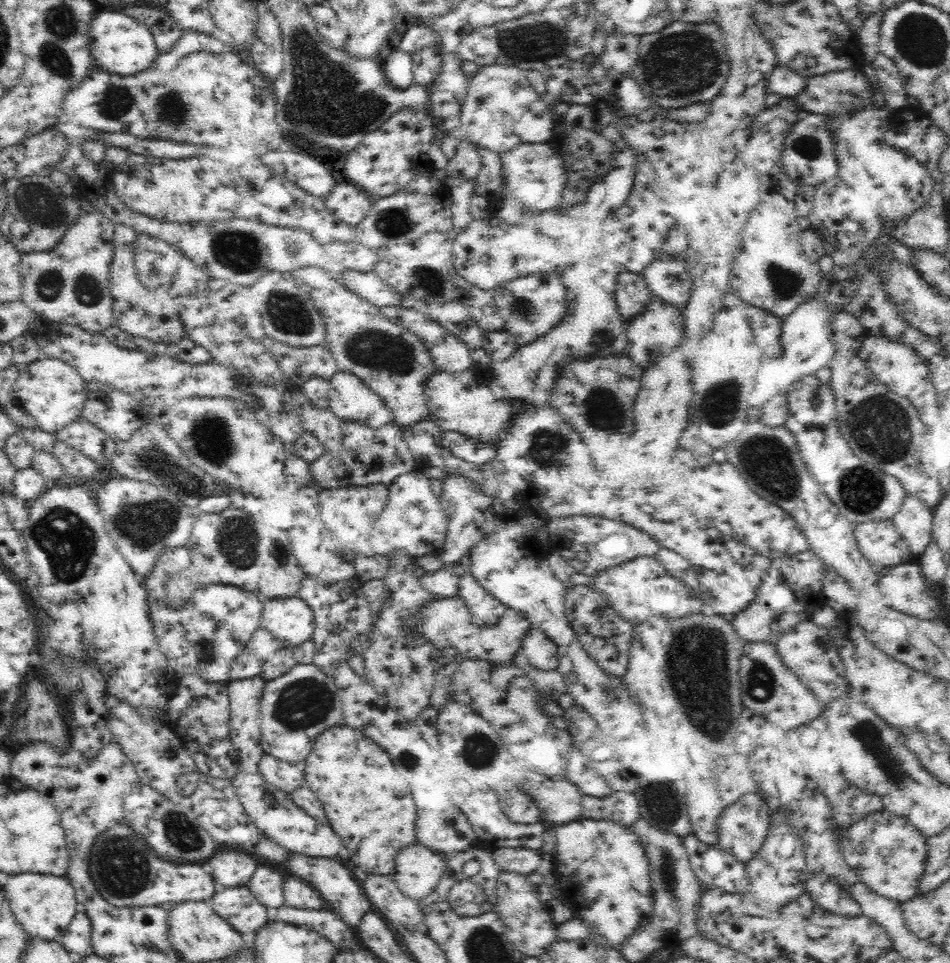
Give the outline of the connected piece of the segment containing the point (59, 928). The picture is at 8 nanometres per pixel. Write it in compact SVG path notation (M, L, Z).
M23 873L10 876L6 882L6 898L16 921L30 937L42 940L56 941L64 936L67 926L80 909L74 890L70 882L60 876Z

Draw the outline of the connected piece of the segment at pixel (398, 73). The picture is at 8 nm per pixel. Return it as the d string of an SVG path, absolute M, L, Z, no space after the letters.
M393 45L381 55L382 67L387 79L395 86L408 88L415 84L413 81L414 63L411 53L399 50Z

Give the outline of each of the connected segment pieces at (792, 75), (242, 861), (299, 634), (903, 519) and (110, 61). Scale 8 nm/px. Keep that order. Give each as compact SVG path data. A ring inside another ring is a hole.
M777 63L766 78L765 90L772 100L792 98L806 88L807 80L807 75L799 74Z
M223 848L208 860L206 868L217 887L237 888L248 885L262 861L239 849Z
M296 595L265 601L260 639L272 652L287 654L292 647L312 638L315 614L306 601Z
M908 493L902 508L892 520L915 557L924 552L931 543L933 510L932 504Z
M99 10L92 20L91 34L94 67L108 73L130 76L146 71L160 53L148 27L120 10Z

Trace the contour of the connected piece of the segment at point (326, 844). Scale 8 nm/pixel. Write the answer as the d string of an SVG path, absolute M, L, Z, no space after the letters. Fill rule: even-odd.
M248 764L244 771L236 773L232 783L251 821L266 837L272 839L280 847L310 858L334 856L336 859L336 856L340 856L340 852L344 850L342 840L336 836L334 830L330 830L328 824L322 826L316 818L308 816L292 801L289 793L274 788L253 764Z

